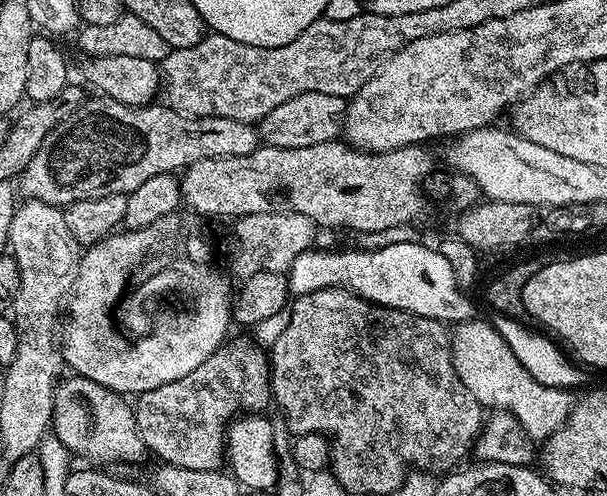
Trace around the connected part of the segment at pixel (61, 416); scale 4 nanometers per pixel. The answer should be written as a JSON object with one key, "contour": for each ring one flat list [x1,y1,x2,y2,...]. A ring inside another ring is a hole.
{"contour":[[69,375,58,384,53,400,55,436,69,448,70,454,86,457,86,462,101,467,121,465,124,461,141,461,147,457,145,444,137,430,137,415,122,394,111,391,86,377]]}

